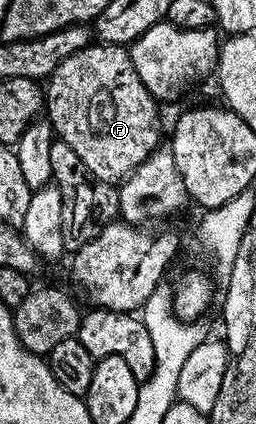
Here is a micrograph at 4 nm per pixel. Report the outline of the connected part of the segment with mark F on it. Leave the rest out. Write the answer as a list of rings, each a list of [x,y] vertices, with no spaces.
[[[90,44],[82,48],[79,52],[75,52],[71,56],[67,56],[67,60],[63,60],[63,64],[59,64],[55,68],[55,72],[50,74],[47,79],[47,93],[45,94],[45,106],[47,107],[47,120],[53,126],[54,135],[60,141],[65,142],[74,150],[75,156],[79,156],[79,160],[83,160],[85,165],[92,174],[99,180],[104,182],[112,182],[120,184],[124,182],[131,172],[135,172],[135,168],[139,168],[139,164],[143,164],[143,160],[147,160],[147,156],[151,156],[153,151],[162,145],[161,142],[161,118],[157,115],[159,103],[156,98],[151,96],[151,92],[142,84],[139,78],[139,72],[133,67],[133,61],[129,55],[128,49],[123,46],[106,46],[104,44]]]

